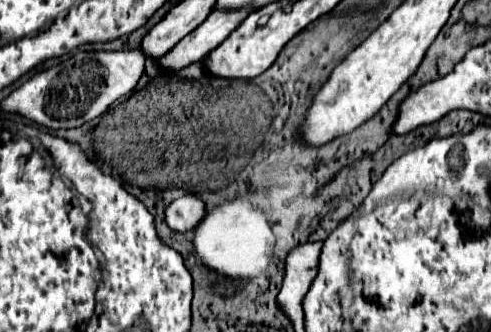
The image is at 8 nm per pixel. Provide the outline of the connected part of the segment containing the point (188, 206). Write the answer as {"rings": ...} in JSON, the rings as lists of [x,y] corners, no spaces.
{"rings":[[[183,195],[165,209],[165,223],[173,231],[191,231],[205,215],[205,205],[195,195]]]}

